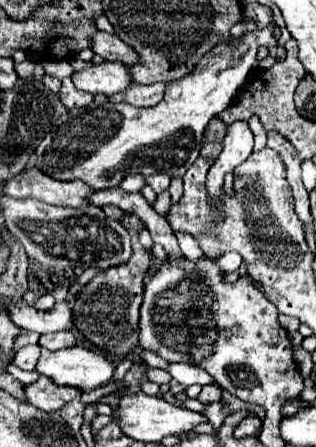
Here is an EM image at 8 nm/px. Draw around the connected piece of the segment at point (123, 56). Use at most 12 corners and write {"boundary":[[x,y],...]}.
{"boundary":[[107,32],[93,36],[93,52],[111,62],[137,66],[135,50]]}

